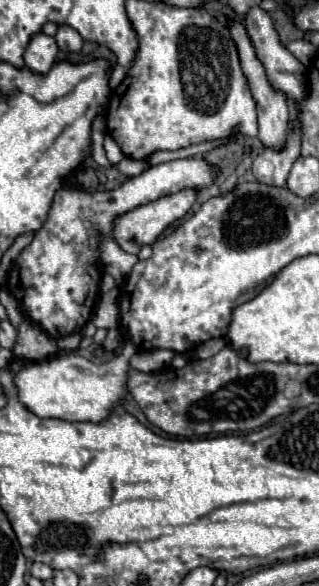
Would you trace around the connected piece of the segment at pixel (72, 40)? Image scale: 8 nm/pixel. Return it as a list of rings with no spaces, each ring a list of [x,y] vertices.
[[[60,26],[58,34],[56,34],[56,44],[62,52],[80,52],[82,48],[82,36],[70,28],[70,26]]]

